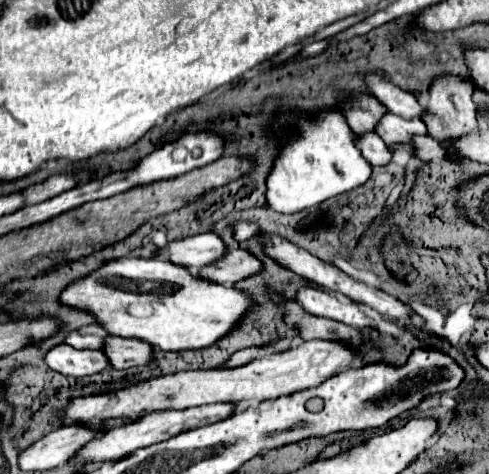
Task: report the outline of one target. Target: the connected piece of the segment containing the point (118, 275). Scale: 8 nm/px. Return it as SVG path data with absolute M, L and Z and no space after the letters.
M128 256L108 262L88 278L70 284L60 300L92 312L108 332L146 340L158 350L208 348L236 330L254 304L248 292L232 284L210 282L170 260Z

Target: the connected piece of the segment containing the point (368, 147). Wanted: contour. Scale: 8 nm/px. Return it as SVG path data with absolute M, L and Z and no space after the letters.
M378 134L358 136L358 148L362 148L362 154L374 166L388 166L392 162L392 150L380 140Z

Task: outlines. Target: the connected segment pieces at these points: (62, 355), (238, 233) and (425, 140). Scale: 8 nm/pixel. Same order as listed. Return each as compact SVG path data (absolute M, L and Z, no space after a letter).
M60 344L52 348L46 356L46 364L72 378L82 378L82 376L92 376L98 374L106 368L110 368L110 360L106 358L104 352L98 350L76 350L70 344Z
M236 222L234 224L234 236L236 236L238 242L244 242L254 234L258 234L258 226L256 224L250 224L250 222Z
M418 136L418 140L414 144L418 144L418 148L414 148L414 154L418 158L422 158L424 162L444 156L444 148L438 142L434 142L432 136Z

